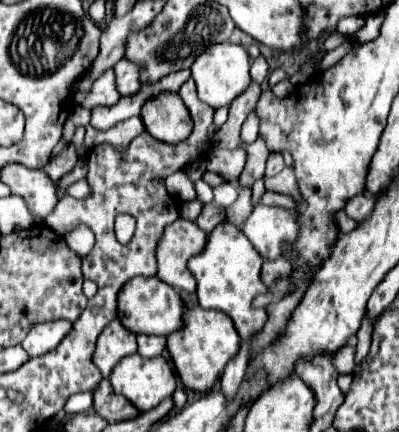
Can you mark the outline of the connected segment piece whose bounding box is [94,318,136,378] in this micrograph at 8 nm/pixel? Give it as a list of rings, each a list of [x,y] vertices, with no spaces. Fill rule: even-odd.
[[[116,318],[102,330],[96,342],[94,364],[102,370],[102,376],[108,378],[116,362],[134,352],[136,352],[136,334],[128,332],[128,328],[124,328],[122,322]]]

